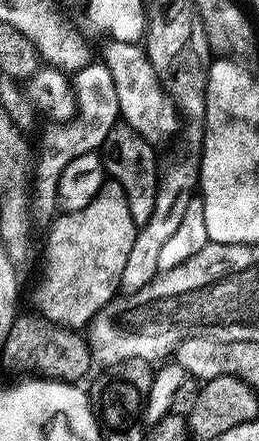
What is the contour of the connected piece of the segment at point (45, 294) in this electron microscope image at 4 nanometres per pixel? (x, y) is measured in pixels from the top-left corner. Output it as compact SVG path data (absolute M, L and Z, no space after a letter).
M111 179L105 180L96 198L86 203L86 207L69 213L61 212L59 216L60 218L52 225L52 234L48 237L48 266L44 269L44 283L40 287L38 309L43 317L50 319L54 324L80 331L97 313L113 304L112 296L117 296L122 270L126 268L130 247L134 247L138 226L130 215L122 183Z

